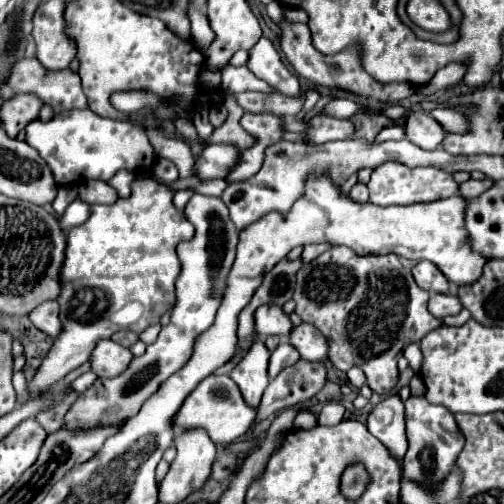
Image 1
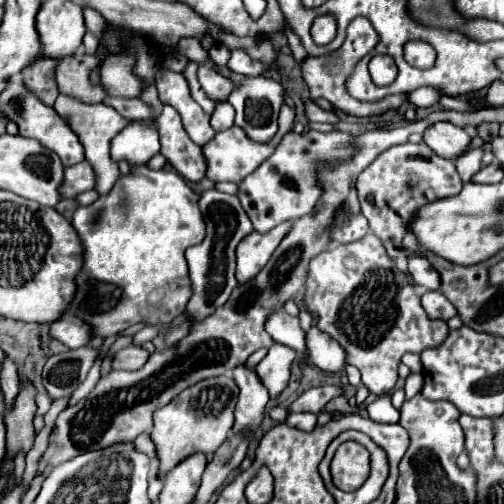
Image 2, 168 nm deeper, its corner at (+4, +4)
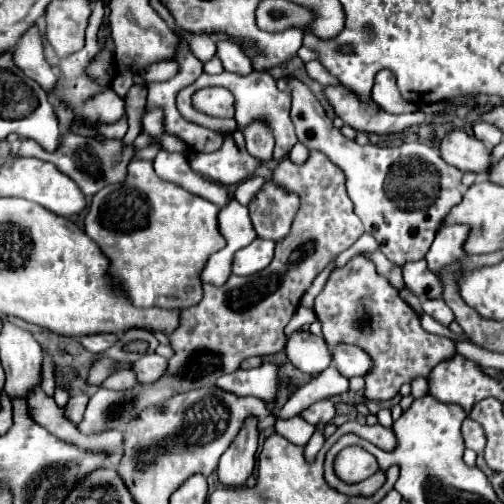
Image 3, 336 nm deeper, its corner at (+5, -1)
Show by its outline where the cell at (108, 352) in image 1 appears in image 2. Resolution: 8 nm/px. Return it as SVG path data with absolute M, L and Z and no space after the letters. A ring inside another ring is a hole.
M132 345L128 349L122 349L112 355L112 369L124 369L124 371L136 371L148 361L148 351Z

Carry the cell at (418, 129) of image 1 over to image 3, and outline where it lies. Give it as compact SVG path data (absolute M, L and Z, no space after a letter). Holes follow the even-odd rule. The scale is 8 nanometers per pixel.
M453 130L443 138L441 154L445 162L457 166L461 172L487 174L493 164L491 150L481 140L465 134L463 130Z

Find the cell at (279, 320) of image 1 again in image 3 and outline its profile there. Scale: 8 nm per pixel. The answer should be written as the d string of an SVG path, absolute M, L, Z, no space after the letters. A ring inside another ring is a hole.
M295 332L287 338L287 346L285 346L285 352L289 356L289 360L303 372L307 374L319 374L323 372L325 368L329 368L331 364L331 350L325 342L323 336L313 336L311 332Z

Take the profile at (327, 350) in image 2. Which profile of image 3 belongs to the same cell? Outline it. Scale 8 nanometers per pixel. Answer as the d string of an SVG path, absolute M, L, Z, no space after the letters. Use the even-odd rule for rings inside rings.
M335 346L333 366L339 368L339 372L345 374L347 378L365 376L373 370L373 358L359 346Z

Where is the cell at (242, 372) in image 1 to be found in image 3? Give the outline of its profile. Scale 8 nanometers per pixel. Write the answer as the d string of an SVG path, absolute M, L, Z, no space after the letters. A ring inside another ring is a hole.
M251 416L235 442L229 446L229 450L219 460L217 476L219 482L229 488L241 488L247 484L247 478L251 476L255 468L255 452L257 452L257 422L259 418Z

